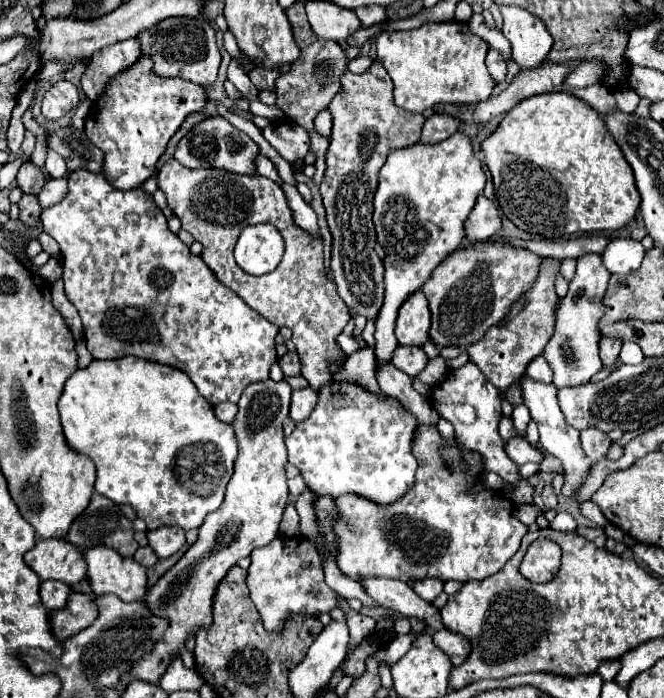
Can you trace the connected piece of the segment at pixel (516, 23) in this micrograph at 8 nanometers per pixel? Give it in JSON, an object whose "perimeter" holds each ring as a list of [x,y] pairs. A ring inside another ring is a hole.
{"perimeter":[[[499,5],[499,11],[503,15],[501,31],[513,47],[513,61],[523,69],[539,67],[553,45],[543,21],[517,5]]]}

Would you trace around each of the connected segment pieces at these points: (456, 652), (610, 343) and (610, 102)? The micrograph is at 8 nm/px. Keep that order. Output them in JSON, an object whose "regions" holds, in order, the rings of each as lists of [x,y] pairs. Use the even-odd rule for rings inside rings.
{"regions":[[[[441,629],[441,631],[433,633],[433,643],[449,655],[453,665],[461,665],[471,651],[471,643],[467,641],[467,637],[453,633],[449,629]]],[[[603,337],[601,339],[601,359],[603,359],[603,365],[609,367],[615,363],[615,359],[619,357],[619,349],[621,349],[621,341],[615,339],[615,337]]],[[[591,85],[591,87],[585,87],[585,89],[571,89],[571,93],[575,93],[577,97],[583,97],[591,107],[595,107],[603,115],[617,111],[613,93],[603,89],[603,85]]]]}

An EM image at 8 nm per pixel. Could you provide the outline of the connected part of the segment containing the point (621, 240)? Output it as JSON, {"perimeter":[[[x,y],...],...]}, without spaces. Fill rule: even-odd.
{"perimeter":[[[617,237],[607,243],[607,249],[601,253],[603,265],[611,273],[633,273],[639,269],[645,257],[645,249],[639,241],[631,237]]]}

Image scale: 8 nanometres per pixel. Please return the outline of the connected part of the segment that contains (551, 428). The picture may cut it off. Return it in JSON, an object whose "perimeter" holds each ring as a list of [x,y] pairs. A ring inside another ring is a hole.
{"perimeter":[[[523,377],[521,379],[521,387],[523,387],[523,399],[525,399],[525,405],[529,407],[531,411],[531,419],[537,423],[539,427],[539,435],[541,435],[541,449],[547,451],[549,455],[557,457],[561,463],[563,463],[563,469],[565,469],[565,485],[563,485],[563,497],[565,499],[571,499],[571,501],[577,501],[575,499],[575,491],[579,489],[581,481],[589,475],[589,469],[593,465],[593,461],[585,455],[583,447],[581,447],[581,441],[579,441],[579,431],[571,425],[567,425],[565,417],[563,417],[563,411],[559,409],[559,401],[557,401],[557,389],[555,385],[545,385],[545,383],[539,383],[539,381],[531,381],[529,377]]]}

